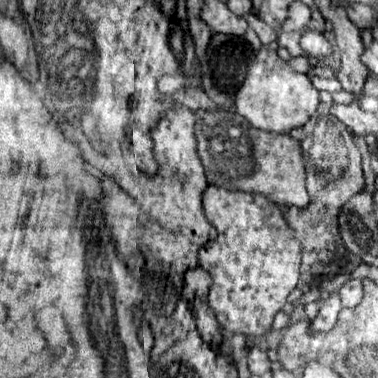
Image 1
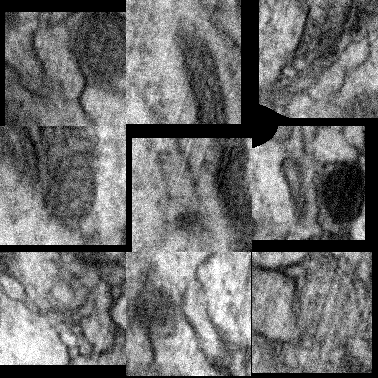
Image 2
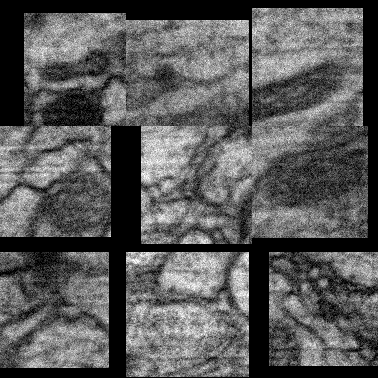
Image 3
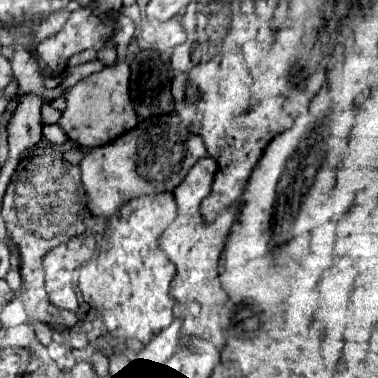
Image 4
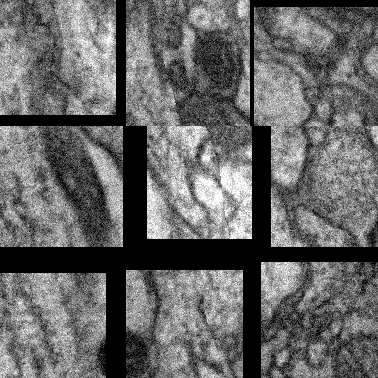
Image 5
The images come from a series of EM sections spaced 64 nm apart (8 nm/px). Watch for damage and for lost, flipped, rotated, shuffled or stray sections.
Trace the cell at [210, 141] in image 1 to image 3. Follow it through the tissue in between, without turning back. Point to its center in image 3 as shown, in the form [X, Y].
[74, 214]

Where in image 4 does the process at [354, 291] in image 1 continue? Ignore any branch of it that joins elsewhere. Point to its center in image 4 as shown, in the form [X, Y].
[41, 332]

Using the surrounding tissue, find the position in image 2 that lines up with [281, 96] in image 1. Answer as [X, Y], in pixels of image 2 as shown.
[29, 351]

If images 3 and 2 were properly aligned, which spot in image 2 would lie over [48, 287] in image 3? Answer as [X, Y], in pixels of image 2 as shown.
[169, 311]

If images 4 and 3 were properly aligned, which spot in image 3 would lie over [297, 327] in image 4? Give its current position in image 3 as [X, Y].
[173, 101]

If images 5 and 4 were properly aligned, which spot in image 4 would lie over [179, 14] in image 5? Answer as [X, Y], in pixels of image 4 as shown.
[190, 33]

